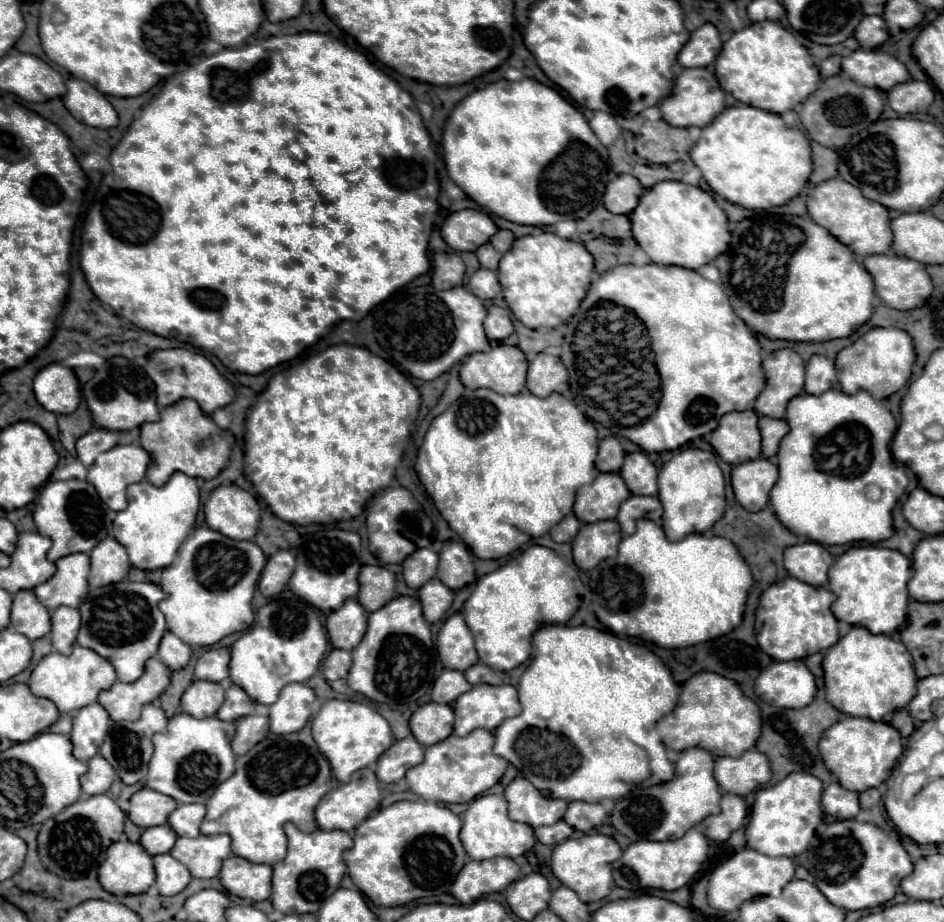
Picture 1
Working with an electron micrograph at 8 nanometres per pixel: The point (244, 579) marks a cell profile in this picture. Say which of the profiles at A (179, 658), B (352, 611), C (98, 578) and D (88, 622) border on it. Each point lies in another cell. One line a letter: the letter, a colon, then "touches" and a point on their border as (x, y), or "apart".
A: touches (180, 639)
B: apart
C: apart
D: touches (160, 609)

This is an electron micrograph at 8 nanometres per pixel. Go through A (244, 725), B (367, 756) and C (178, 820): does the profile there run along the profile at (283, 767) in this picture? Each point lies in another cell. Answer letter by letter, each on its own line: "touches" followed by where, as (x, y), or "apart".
A: touches (253, 746)
B: touches (328, 761)
C: touches (202, 818)

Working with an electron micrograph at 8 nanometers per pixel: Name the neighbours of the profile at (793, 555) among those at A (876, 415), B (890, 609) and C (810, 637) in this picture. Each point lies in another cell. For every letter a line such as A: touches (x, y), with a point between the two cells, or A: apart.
A: touches (814, 542)
B: touches (828, 571)
C: touches (805, 582)

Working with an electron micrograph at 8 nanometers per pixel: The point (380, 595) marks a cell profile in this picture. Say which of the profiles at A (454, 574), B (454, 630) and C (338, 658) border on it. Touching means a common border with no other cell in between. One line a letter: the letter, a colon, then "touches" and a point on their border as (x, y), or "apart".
A: apart
B: apart
C: apart

